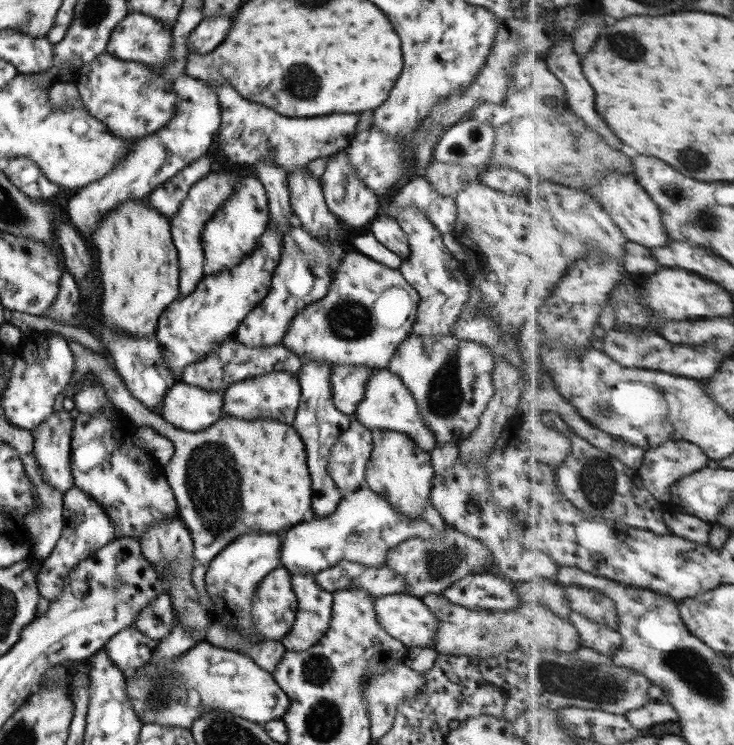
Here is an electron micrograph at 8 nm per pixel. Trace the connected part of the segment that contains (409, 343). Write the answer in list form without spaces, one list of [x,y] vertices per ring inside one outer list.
[[[410,333],[396,350],[387,368],[396,374],[412,393],[423,420],[436,437],[436,444],[454,443],[459,446],[462,440],[468,438],[479,427],[479,417],[483,414],[493,397],[494,354],[480,343],[462,341],[455,336],[426,336]]]

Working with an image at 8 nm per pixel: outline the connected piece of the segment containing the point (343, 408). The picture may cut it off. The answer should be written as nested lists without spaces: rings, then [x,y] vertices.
[[[334,365],[330,371],[332,398],[337,410],[348,416],[356,413],[356,408],[366,392],[366,382],[376,369],[366,365]]]

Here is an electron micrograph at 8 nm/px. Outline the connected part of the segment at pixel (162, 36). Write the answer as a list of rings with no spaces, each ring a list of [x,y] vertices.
[[[129,11],[129,13],[112,30],[106,52],[118,57],[120,60],[140,62],[148,67],[164,66],[172,58],[174,39],[172,39],[172,23],[164,23],[154,15],[142,11]]]

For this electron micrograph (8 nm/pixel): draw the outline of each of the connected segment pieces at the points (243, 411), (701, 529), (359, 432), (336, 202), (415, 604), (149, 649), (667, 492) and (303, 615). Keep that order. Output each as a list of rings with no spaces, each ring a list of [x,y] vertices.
[[[274,371],[268,374],[248,377],[232,383],[224,390],[224,417],[241,420],[277,420],[282,424],[293,425],[300,404],[301,386],[295,374],[288,371]]]
[[[668,508],[664,513],[664,522],[677,536],[702,544],[709,542],[711,524],[697,516]]]
[[[356,419],[334,443],[328,457],[328,474],[343,493],[365,486],[366,466],[373,450],[371,430]]]
[[[346,148],[338,150],[336,154],[329,157],[327,160],[327,166],[324,174],[321,176],[320,184],[323,188],[323,195],[330,212],[337,216],[337,218],[346,222],[348,226],[358,227],[372,222],[378,217],[378,197],[379,195],[374,194],[372,190],[366,186],[358,174],[352,170],[350,162],[348,162],[348,156],[346,156]]]
[[[410,594],[374,597],[374,612],[380,626],[406,647],[432,645],[436,616],[421,598]]]
[[[128,626],[110,638],[104,647],[118,669],[132,673],[150,661],[158,643],[159,641],[142,634],[134,626]]]
[[[678,439],[668,441],[658,448],[647,451],[645,463],[640,471],[646,486],[654,493],[654,496],[660,502],[671,506],[674,484],[678,480],[683,480],[686,476],[698,472],[698,470],[710,467],[711,460],[709,454],[706,454],[706,451],[698,446],[698,443]]]
[[[291,573],[292,588],[298,599],[298,613],[290,632],[281,638],[288,651],[304,651],[315,646],[329,630],[330,614],[332,614],[333,593],[324,590],[314,579],[314,573]]]

